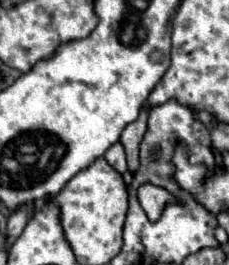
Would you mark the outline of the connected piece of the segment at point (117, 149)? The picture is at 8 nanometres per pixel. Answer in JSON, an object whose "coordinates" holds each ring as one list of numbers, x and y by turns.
{"coordinates":[[114,143,108,153,104,155,104,159,118,171,118,173,126,173,128,167,126,167,126,153,124,153,124,145,122,143]]}

